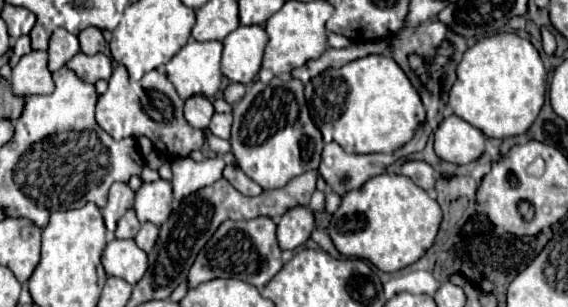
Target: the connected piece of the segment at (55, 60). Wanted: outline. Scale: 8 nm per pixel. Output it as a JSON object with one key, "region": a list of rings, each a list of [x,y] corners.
{"region":[[[57,29],[49,39],[49,69],[61,69],[75,53],[79,53],[77,37],[65,29]]]}

